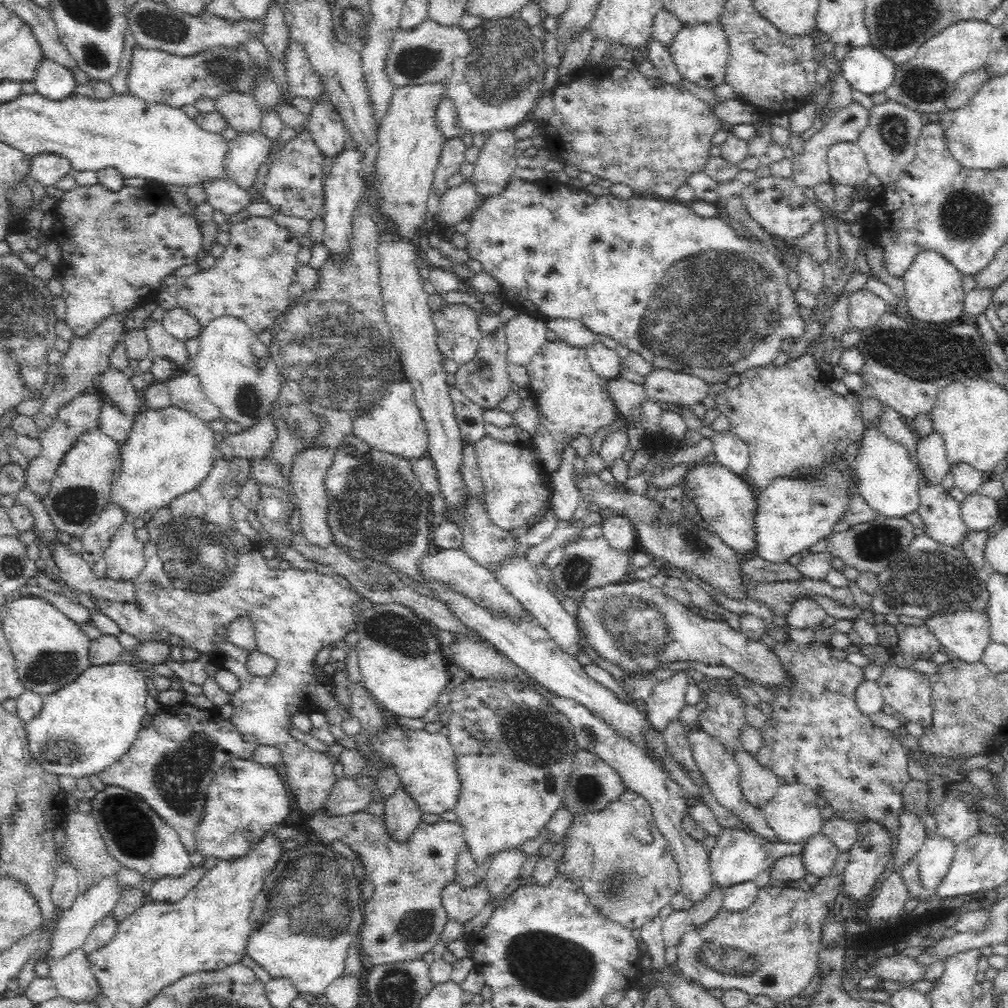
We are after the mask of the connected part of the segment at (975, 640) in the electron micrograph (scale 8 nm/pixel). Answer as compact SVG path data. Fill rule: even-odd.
M958 610L958 612L940 612L932 618L925 620L925 627L932 633L932 636L941 644L941 650L954 654L956 658L964 662L973 663L981 660L985 648L991 643L990 620L985 610Z

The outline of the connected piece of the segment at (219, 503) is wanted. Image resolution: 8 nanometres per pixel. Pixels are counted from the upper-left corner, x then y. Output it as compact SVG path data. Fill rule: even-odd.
M222 456L220 460L215 460L213 470L199 487L193 489L191 492L182 494L182 496L178 496L175 500L172 500L172 503L169 506L154 510L152 512L154 514L152 514L152 518L150 518L150 522L146 522L144 529L148 532L149 540L144 543L145 567L142 569L142 572L132 580L136 587L136 590L134 590L136 601L134 603L118 603L105 600L104 598L99 598L98 595L90 595L90 600L96 604L97 610L100 611L102 615L110 617L114 622L116 622L116 624L118 624L120 630L138 638L141 643L150 641L166 642L170 635L175 635L182 640L180 644L182 647L192 647L201 653L206 653L210 657L210 662L212 664L219 668L230 670L230 672L234 673L238 679L240 679L240 688L238 688L235 693L231 694L230 703L233 711L229 719L231 720L233 727L239 732L240 738L244 743L258 745L258 747L268 746L276 749L276 751L280 751L281 762L286 766L286 786L288 786L288 792L290 792L289 794L291 797L292 807L296 809L298 808L298 810L300 810L300 812L304 812L304 814L315 814L320 809L324 809L324 806L328 804L328 796L330 796L330 792L336 781L334 779L334 774L332 773L332 770L334 770L334 764L332 763L333 760L330 760L326 754L316 752L316 750L308 748L304 742L296 740L296 738L292 736L293 724L290 719L290 706L297 706L299 711L307 711L308 713L311 713L314 710L320 710L320 712L326 715L326 719L328 719L328 723L330 723L330 731L332 731L332 735L334 735L334 742L338 742L343 749L350 749L354 746L354 739L356 739L356 744L358 744L358 748L362 750L362 753L364 752L364 754L366 754L366 752L368 752L368 746L364 744L365 738L363 737L363 734L361 734L361 731L355 736L350 736L342 729L341 723L346 720L346 718L351 717L350 709L344 709L344 707L336 701L336 696L334 695L336 687L334 685L332 675L328 675L321 666L314 663L316 654L318 654L319 650L322 650L325 646L335 643L338 640L342 640L349 631L356 630L356 618L353 605L361 602L363 597L359 596L359 594L353 589L351 583L340 575L330 577L316 573L314 570L302 571L294 567L290 567L288 570L269 568L268 565L266 565L264 555L261 553L262 545L249 540L246 536L243 536L241 533L234 530L232 502L239 499L239 493L244 487L244 484L246 484L249 479L253 479L254 468L255 460L252 459L234 457L230 460L225 460ZM238 619L248 619L251 622L256 641L255 649L258 650L258 652L262 652L262 654L272 656L272 658L276 660L277 665L275 670L267 677L254 676L248 672L246 669L246 662L248 662L249 651L234 646L228 640L228 626L230 626L232 622L236 622Z

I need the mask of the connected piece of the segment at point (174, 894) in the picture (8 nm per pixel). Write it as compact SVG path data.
M191 866L182 876L160 877L149 890L148 901L152 903L175 903L187 895L205 875L205 867Z

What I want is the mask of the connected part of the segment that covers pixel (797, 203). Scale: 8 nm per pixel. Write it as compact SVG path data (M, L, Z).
M773 175L757 178L756 182L745 185L739 196L752 220L786 246L810 232L811 226L820 222L823 213L791 178Z

